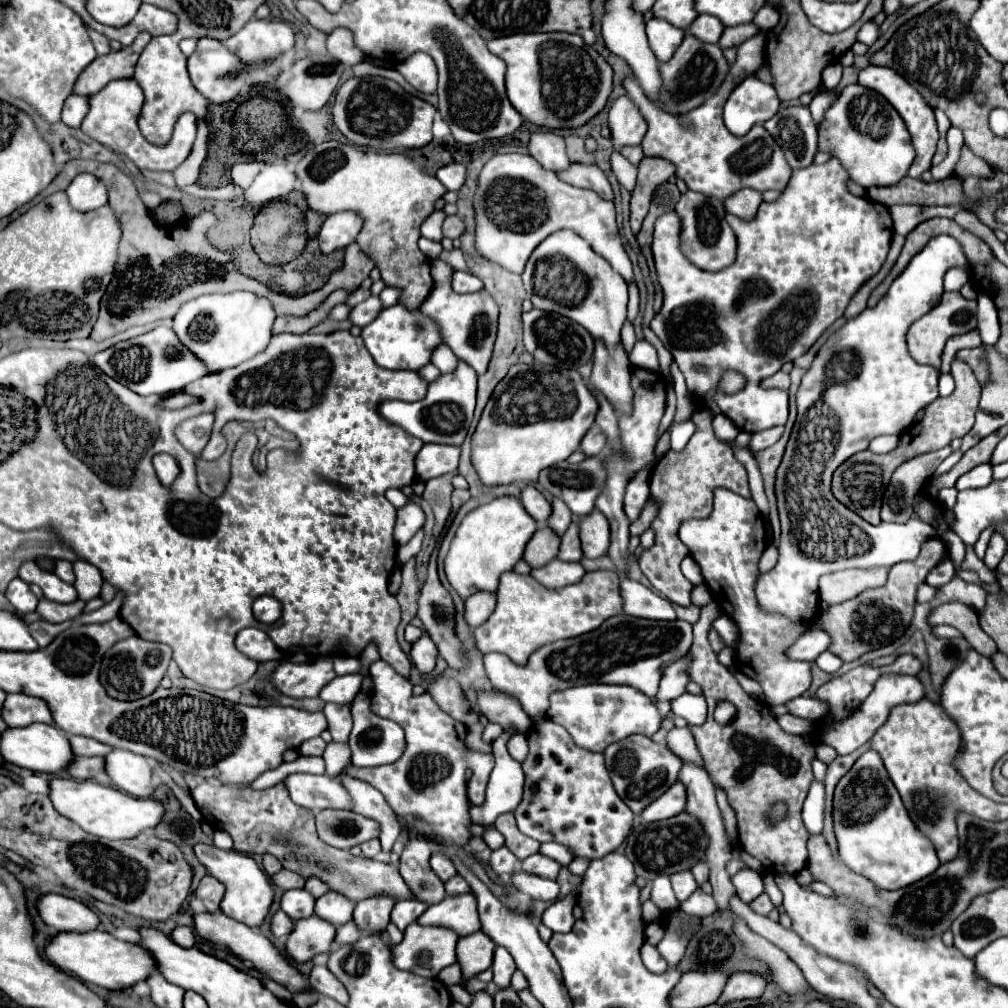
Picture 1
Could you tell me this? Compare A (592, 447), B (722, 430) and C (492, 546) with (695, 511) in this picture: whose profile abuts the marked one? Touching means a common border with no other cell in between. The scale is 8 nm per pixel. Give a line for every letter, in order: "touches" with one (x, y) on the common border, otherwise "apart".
A: apart
B: touches (714, 432)
C: apart

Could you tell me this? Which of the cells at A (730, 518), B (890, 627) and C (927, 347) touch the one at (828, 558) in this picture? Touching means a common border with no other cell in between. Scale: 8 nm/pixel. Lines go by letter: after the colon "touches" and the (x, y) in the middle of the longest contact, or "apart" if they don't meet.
A: touches (773, 611)
B: touches (918, 554)
C: touches (907, 331)

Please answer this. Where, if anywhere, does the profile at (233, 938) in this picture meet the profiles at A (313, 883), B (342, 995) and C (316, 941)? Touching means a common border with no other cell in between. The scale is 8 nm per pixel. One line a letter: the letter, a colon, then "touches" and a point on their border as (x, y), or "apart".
A: apart
B: touches (309, 983)
C: touches (291, 960)

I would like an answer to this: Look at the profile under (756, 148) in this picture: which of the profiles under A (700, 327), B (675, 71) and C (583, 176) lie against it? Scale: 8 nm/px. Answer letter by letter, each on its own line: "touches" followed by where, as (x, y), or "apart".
A: touches (788, 181)
B: touches (699, 105)
C: apart

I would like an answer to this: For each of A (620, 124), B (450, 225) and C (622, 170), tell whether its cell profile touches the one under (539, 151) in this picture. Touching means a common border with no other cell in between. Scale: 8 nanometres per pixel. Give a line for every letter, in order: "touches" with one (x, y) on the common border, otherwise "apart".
A: apart
B: apart
C: apart

